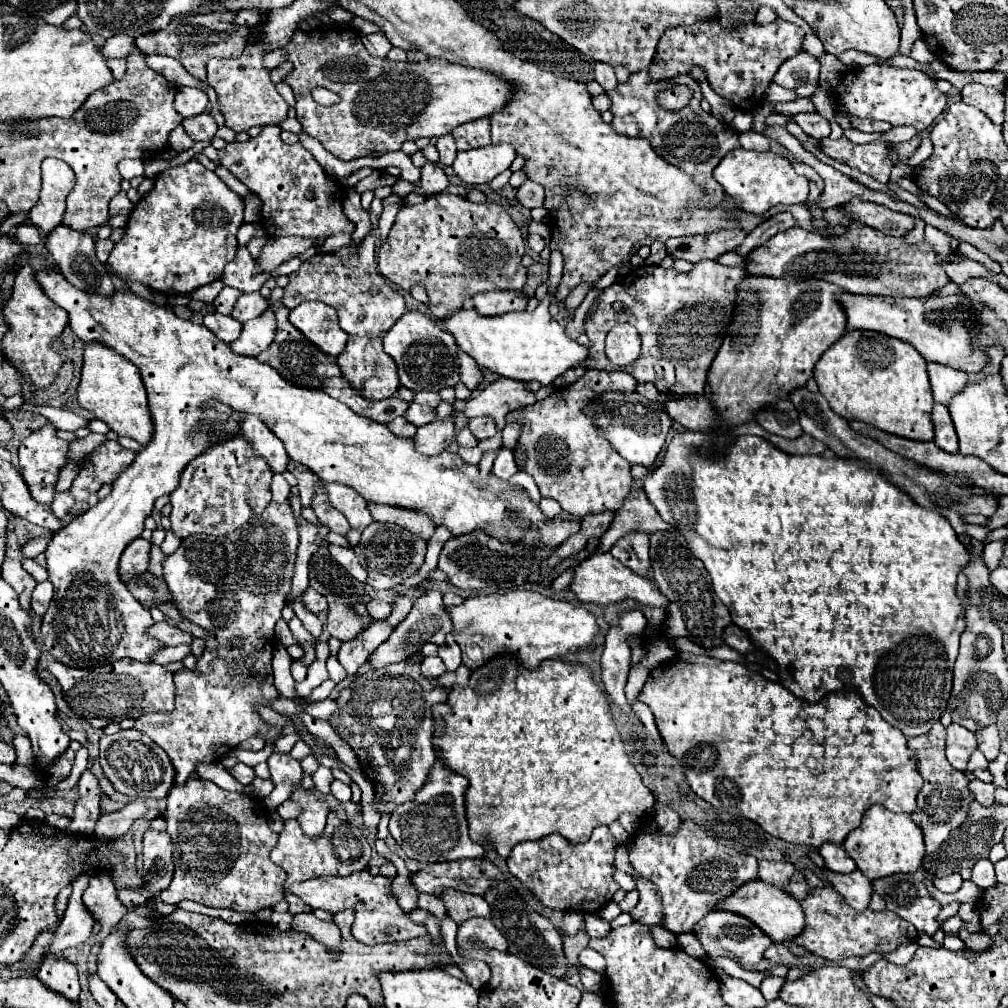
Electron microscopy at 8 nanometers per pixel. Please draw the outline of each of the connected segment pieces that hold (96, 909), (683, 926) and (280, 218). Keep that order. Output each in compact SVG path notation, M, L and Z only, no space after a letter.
M93 874L87 890L83 892L83 902L93 916L103 916L103 930L97 934L99 944L109 934L109 930L127 914L127 908L117 900L117 890L107 874Z
M653 818L643 820L633 836L629 862L639 878L657 888L657 896L663 904L661 926L673 934L693 932L693 926L703 916L717 910L721 902L743 884L759 878L755 856L747 856L719 844L693 820L681 820L673 834L663 834Z
M263 126L263 132L257 138L249 138L247 142L231 142L223 150L219 150L219 162L235 176L239 178L253 194L261 200L261 224L267 230L269 236L301 236L311 238L317 242L323 242L329 236L335 236L339 232L353 232L355 224L343 214L343 196L345 190L333 182L323 168L317 164L313 154L301 146L301 142L285 144L281 138L279 126Z

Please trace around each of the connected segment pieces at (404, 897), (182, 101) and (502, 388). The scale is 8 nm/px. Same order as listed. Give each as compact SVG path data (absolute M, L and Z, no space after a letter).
M397 862L395 866L397 866L397 876L391 884L391 892L395 894L395 898L399 900L397 904L403 910L413 910L413 908L417 908L417 890L409 882L409 868L405 862Z
M181 86L177 90L177 96L175 96L175 110L189 118L189 116L195 116L195 114L201 114L205 112L207 108L207 94L199 88L187 88L187 86Z
M499 378L487 388L479 390L477 396L468 400L463 414L469 419L479 416L491 416L499 430L503 430L507 422L507 414L515 408L535 404L535 396L525 390L523 382Z

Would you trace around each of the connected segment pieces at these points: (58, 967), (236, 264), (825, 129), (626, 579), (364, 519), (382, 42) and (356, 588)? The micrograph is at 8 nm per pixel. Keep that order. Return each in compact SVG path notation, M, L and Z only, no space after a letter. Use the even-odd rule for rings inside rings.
M59 958L59 962L43 962L39 968L37 978L53 992L65 996L71 1002L77 1002L79 998L79 978L73 964Z
M243 246L237 250L235 260L225 266L221 280L225 286L231 286L241 292L257 292L261 290L261 286L269 276L275 276L275 274L255 274L253 258Z
M817 112L799 113L795 116L795 122L803 128L803 132L809 132L809 136L821 140L831 133L829 122Z
M593 554L587 560L579 564L575 570L575 578L571 582L571 590L577 594L581 602L593 602L593 604L613 604L613 602L623 602L623 600L635 600L641 606L651 606L651 608L667 608L669 598L657 588L655 580L649 576L639 576L631 568L623 566L617 558L611 554Z
M331 482L331 484L325 484L325 492L327 492L327 498L333 504L333 508L337 508L347 518L347 522L351 524L353 530L363 532L373 522L373 518L367 510L367 502L353 488Z
M377 32L377 34L367 34L367 36L361 36L361 42L363 46L369 50L369 54L373 56L387 56L387 52L391 50L391 42L385 38L385 34Z
M319 548L315 552L315 558L311 558L311 588L315 588L317 592L321 592L327 602L329 602L329 618L327 618L327 630L333 638L347 642L351 638L357 638L371 622L371 614L367 612L367 602L371 600L369 592L367 592L367 584L355 582L347 570L343 570L343 566L339 566L339 562L335 562L329 554L327 548Z

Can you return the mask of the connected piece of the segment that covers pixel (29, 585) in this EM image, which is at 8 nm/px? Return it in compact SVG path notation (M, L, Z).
M7 558L5 562L3 562L3 580L17 592L17 596L19 596L19 604L27 610L27 612L31 612L31 604L29 604L29 600L31 600L31 592L33 592L33 588L35 588L35 580L29 576L29 572L27 570L23 570L23 566L21 566L21 560L17 560L17 558Z

